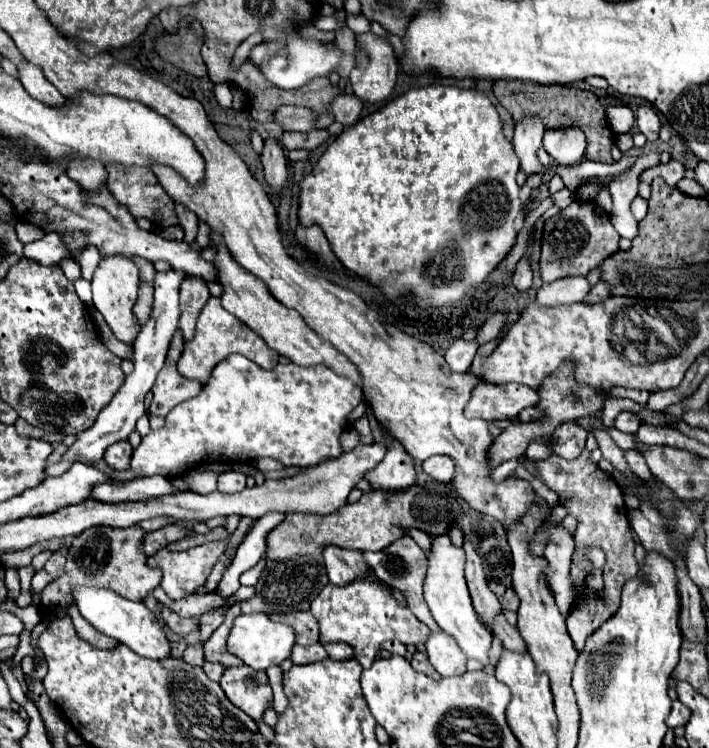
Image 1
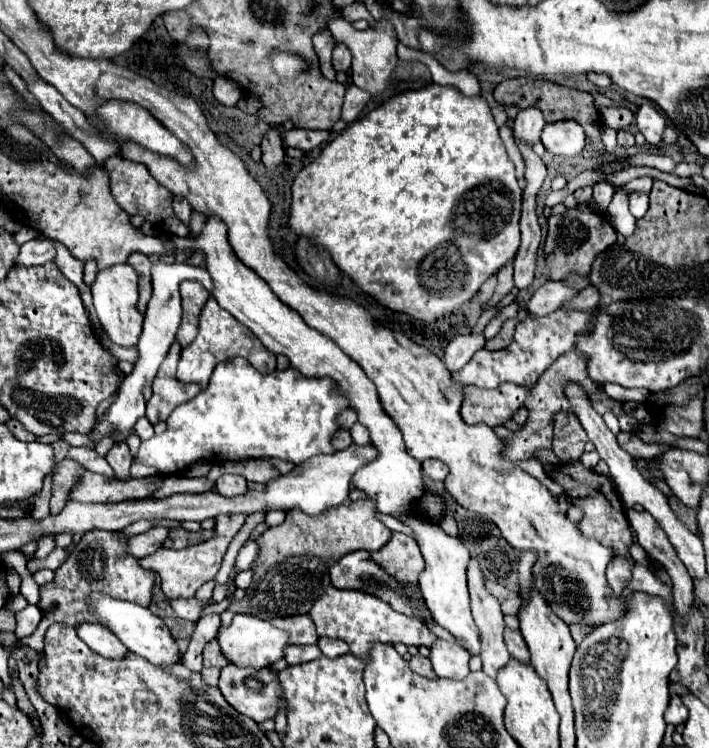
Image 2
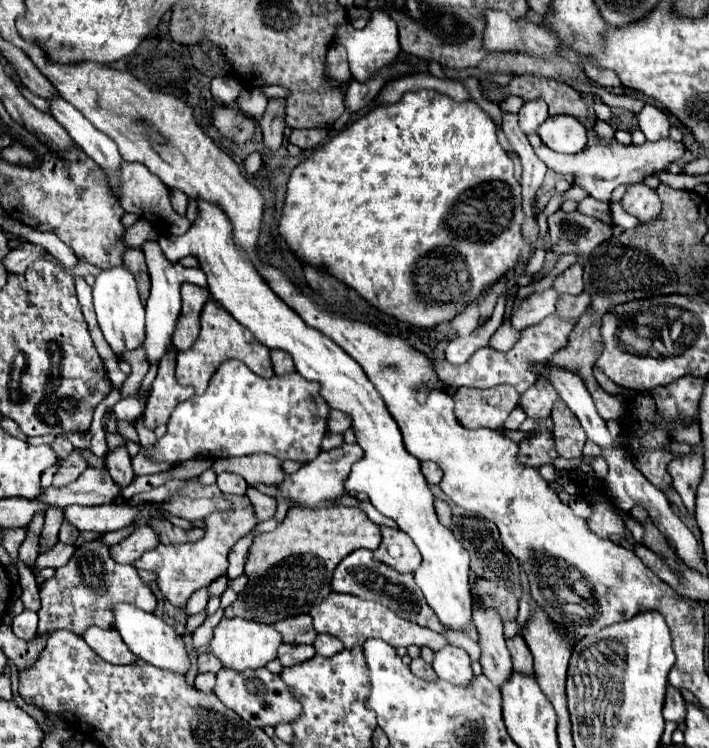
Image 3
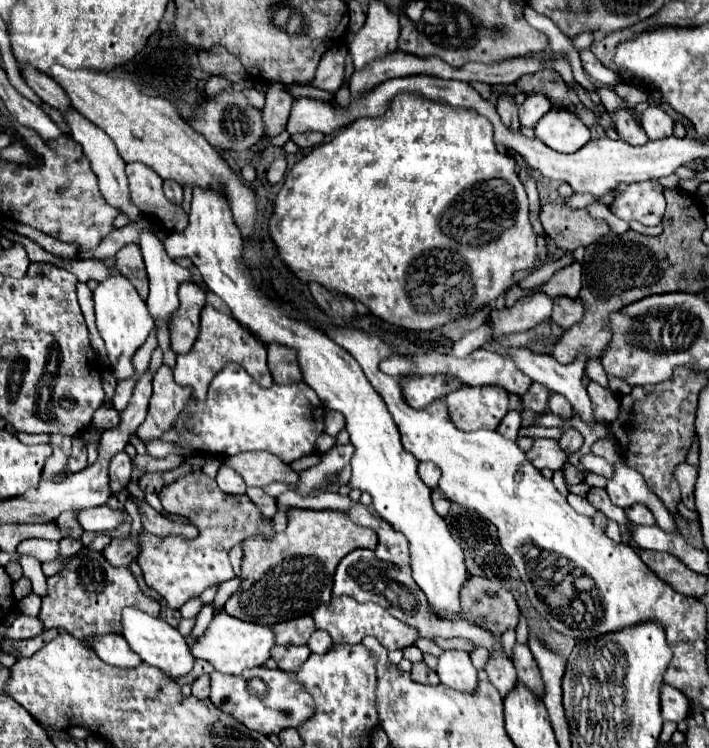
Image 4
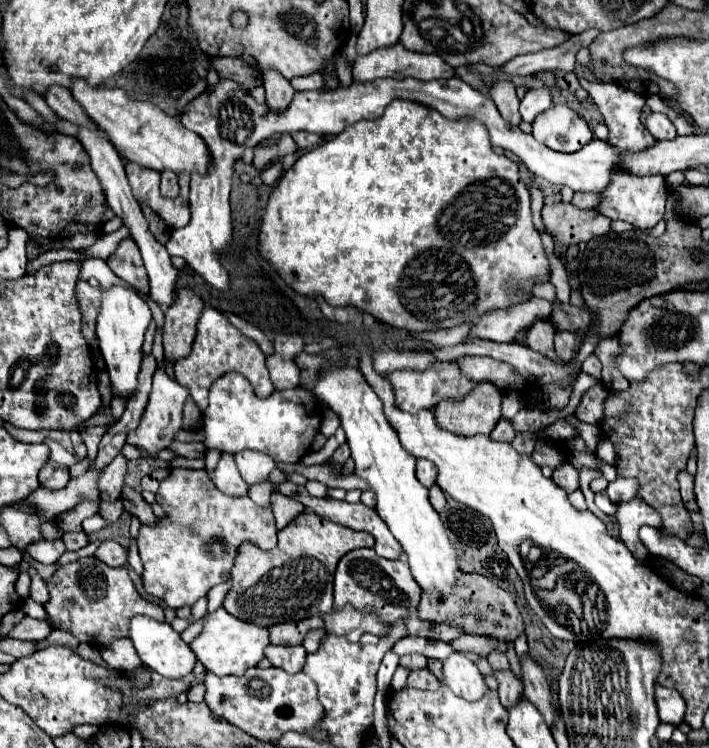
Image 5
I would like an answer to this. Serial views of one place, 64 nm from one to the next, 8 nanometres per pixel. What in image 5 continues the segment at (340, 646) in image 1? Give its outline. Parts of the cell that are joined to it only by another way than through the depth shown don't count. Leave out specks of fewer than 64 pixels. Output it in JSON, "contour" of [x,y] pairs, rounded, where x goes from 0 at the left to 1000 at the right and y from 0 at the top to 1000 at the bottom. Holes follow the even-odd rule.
{"contour":[[[437,842],[429,856],[426,856],[426,864],[432,872],[446,872],[446,866],[451,864],[451,856],[457,850],[457,842]]]}

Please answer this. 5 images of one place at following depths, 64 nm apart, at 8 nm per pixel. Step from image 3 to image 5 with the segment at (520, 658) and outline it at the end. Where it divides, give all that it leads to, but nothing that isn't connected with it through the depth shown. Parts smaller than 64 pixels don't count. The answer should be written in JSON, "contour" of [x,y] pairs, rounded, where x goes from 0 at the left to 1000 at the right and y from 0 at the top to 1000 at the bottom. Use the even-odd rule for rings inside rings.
{"contour":[[[739,877],[733,888],[736,888],[736,904],[739,904],[739,933],[759,947],[770,968],[779,973],[784,965],[784,944],[779,941],[779,928],[767,906],[767,898],[748,877]]]}

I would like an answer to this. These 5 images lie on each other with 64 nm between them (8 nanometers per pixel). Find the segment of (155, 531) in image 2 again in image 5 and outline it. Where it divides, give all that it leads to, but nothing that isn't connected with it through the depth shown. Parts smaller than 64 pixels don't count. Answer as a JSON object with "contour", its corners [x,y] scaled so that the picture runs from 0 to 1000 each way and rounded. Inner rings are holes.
{"contour":[[[158,722],[144,725],[144,727],[138,730],[138,735],[133,738],[133,743],[135,743],[141,751],[152,754],[152,757],[175,757],[175,751],[181,749],[181,738],[178,738],[169,727],[164,727],[164,725],[158,725]]]}

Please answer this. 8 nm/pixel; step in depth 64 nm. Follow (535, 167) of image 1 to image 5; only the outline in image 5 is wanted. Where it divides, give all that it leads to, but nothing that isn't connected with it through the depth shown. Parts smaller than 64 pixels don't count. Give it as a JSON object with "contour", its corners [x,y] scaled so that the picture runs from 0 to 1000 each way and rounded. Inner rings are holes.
{"contour":[[[764,115],[764,118],[748,118],[742,123],[742,128],[733,136],[733,152],[739,163],[750,163],[756,158],[756,152],[773,147],[779,142],[779,123]]]}

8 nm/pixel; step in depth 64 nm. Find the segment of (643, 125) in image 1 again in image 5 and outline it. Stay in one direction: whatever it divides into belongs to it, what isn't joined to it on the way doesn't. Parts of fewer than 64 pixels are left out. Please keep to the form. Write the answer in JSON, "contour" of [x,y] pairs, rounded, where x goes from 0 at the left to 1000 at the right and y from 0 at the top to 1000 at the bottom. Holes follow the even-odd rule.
{"contour":[[[917,152],[911,158],[911,171],[920,176],[925,187],[951,187],[956,182],[951,166],[937,152]]]}

